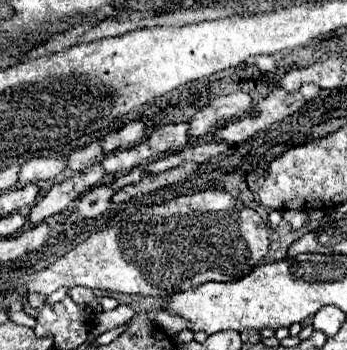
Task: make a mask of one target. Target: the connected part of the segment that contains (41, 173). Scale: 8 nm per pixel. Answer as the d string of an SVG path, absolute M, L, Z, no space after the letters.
M33 158L33 160L29 160L21 166L19 182L29 184L29 182L35 182L35 180L55 178L65 168L67 168L67 164L63 160L57 160L57 158Z

